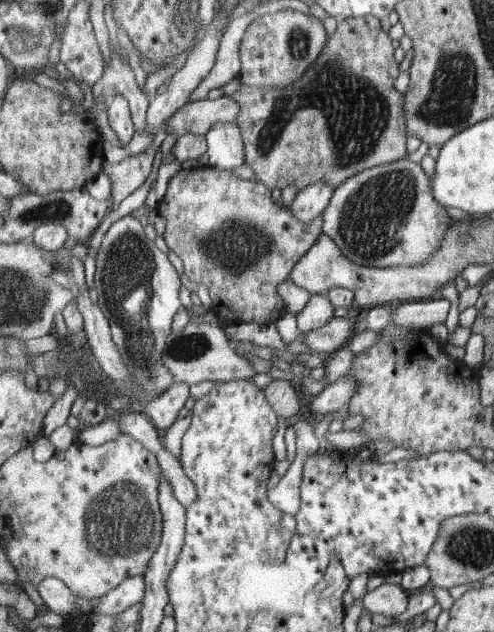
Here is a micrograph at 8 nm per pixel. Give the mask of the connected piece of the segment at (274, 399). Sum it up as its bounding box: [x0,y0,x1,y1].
[265,380,301,422]

